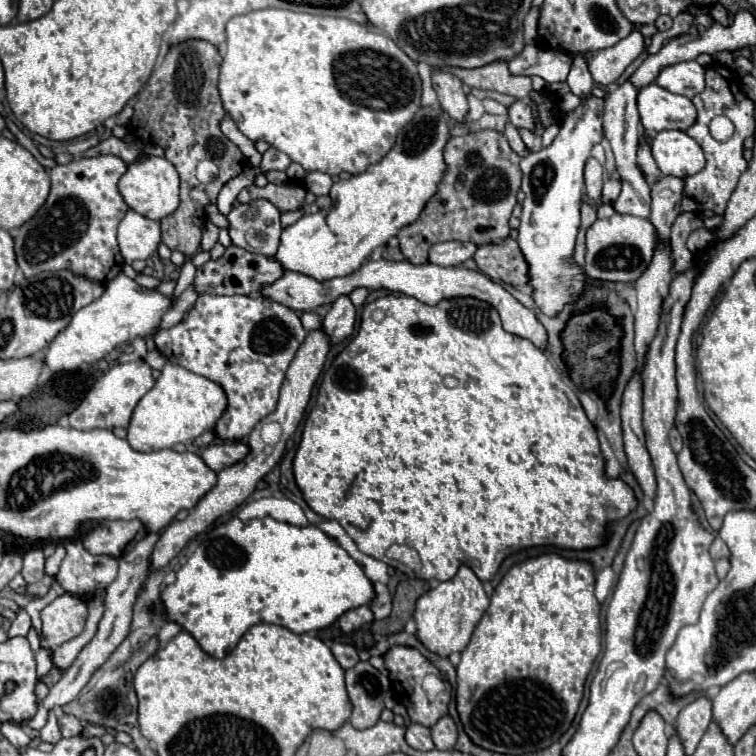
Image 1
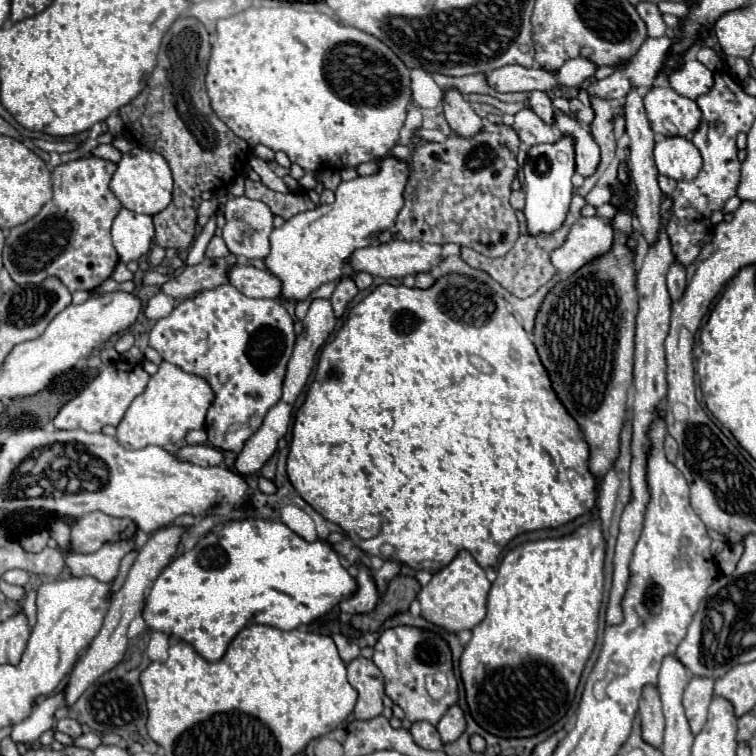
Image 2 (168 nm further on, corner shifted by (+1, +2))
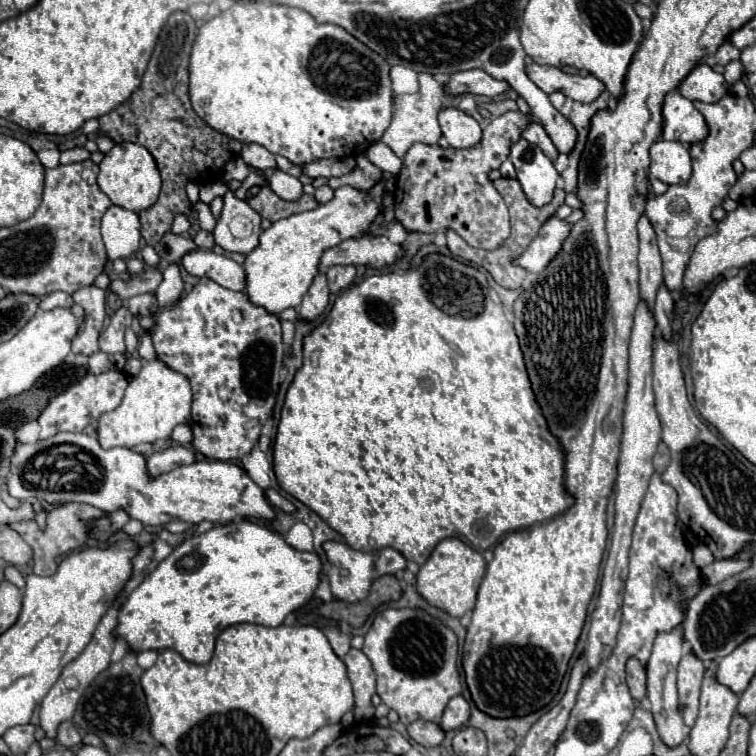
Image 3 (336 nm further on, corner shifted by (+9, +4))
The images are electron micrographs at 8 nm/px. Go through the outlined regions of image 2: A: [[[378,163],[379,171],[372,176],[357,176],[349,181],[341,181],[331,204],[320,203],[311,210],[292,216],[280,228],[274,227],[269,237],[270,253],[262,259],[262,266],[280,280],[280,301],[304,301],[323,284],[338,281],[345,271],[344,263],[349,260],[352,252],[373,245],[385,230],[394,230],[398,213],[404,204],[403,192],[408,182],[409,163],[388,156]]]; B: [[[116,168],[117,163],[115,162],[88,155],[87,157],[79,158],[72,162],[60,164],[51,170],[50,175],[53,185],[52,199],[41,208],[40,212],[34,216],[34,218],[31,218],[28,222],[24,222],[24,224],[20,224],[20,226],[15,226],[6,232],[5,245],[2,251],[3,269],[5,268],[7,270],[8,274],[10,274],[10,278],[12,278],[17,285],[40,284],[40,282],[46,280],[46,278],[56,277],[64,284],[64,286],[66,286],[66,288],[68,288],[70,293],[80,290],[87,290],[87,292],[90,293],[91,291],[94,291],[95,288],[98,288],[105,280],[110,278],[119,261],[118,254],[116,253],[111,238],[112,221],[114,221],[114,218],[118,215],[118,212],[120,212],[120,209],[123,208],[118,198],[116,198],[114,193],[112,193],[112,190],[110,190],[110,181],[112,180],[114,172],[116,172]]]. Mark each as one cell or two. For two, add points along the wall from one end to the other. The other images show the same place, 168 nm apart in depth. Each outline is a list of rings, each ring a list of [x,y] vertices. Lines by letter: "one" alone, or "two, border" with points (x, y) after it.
A: one
B: one

